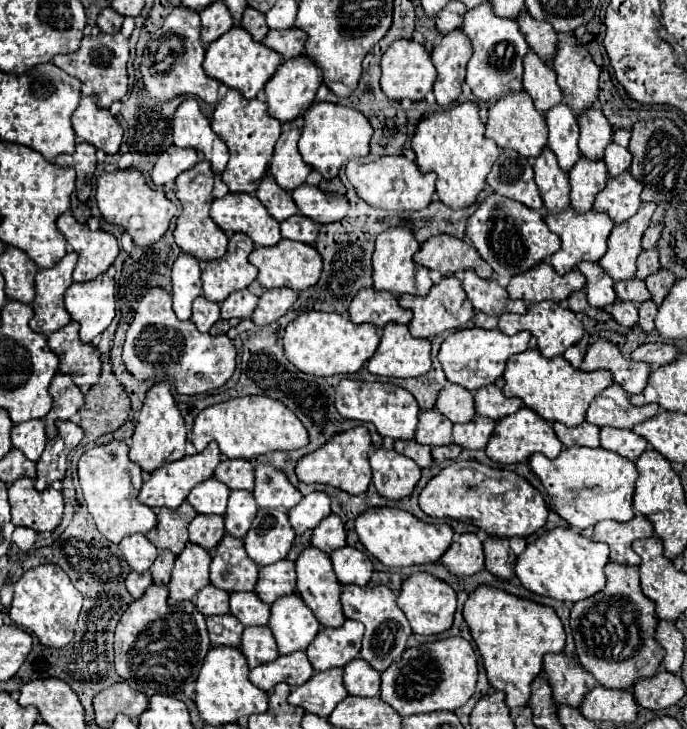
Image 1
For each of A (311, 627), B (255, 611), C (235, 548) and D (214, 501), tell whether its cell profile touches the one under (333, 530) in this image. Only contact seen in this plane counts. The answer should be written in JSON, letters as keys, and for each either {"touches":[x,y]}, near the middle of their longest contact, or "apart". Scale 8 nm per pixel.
{"A":"apart","B":"apart","C":"apart","D":"apart"}

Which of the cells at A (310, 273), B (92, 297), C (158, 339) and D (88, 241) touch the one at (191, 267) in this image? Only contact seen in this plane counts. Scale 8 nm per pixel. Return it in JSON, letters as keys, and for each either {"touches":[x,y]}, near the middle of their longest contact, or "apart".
{"A":"apart","B":"apart","C":{"touches":[173,309]},"D":"apart"}

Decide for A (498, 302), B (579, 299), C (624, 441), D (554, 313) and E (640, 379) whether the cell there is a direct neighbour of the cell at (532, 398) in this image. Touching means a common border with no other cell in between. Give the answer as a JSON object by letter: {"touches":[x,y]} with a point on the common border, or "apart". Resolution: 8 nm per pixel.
{"A":"apart","B":"apart","C":"apart","D":{"touches":[546,356]},"E":{"touches":[598,368]}}

